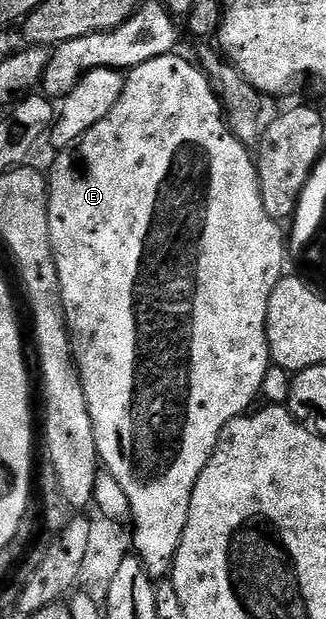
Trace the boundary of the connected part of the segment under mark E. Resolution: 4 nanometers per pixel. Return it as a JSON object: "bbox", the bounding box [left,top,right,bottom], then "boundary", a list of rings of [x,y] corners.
{"bbox":[47,53,285,579],"boundary":[[[170,53],[161,59],[149,59],[149,63],[141,63],[141,67],[130,70],[123,82],[121,99],[117,99],[117,107],[113,107],[113,111],[109,111],[109,115],[105,115],[105,119],[101,119],[101,123],[83,137],[86,140],[83,153],[87,173],[81,175],[75,172],[68,160],[59,161],[58,165],[50,166],[47,187],[49,239],[59,272],[63,316],[67,319],[71,355],[75,358],[85,391],[99,459],[106,472],[121,483],[121,491],[125,491],[125,499],[131,508],[129,521],[133,526],[133,553],[153,579],[163,579],[170,574],[179,540],[189,519],[193,487],[201,471],[205,471],[221,431],[233,418],[244,416],[254,406],[251,404],[255,397],[257,401],[260,396],[261,379],[265,379],[265,371],[273,364],[267,342],[269,299],[277,283],[285,276],[285,233],[279,230],[282,229],[280,222],[265,215],[256,158],[244,142],[232,135],[223,103],[213,88],[211,78],[196,62],[194,65],[179,56]]]}

